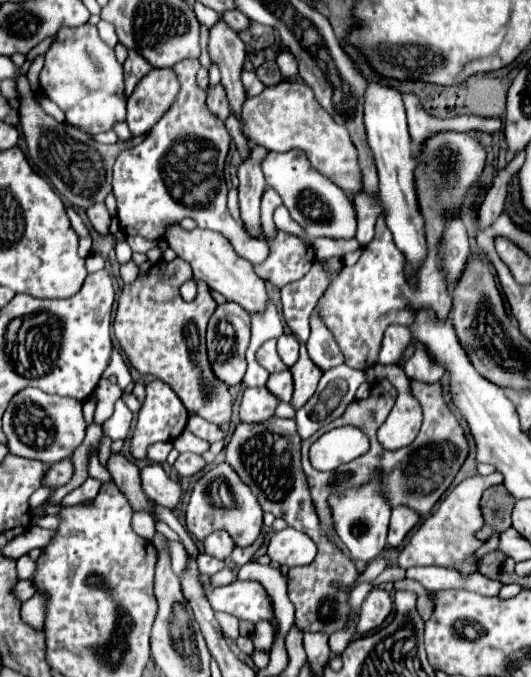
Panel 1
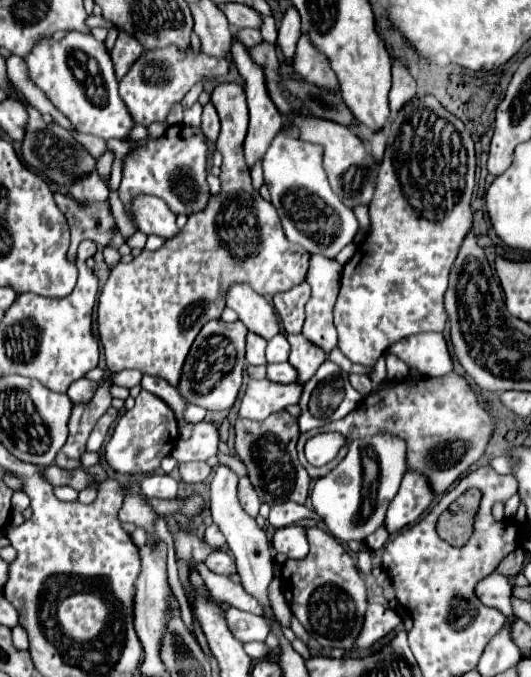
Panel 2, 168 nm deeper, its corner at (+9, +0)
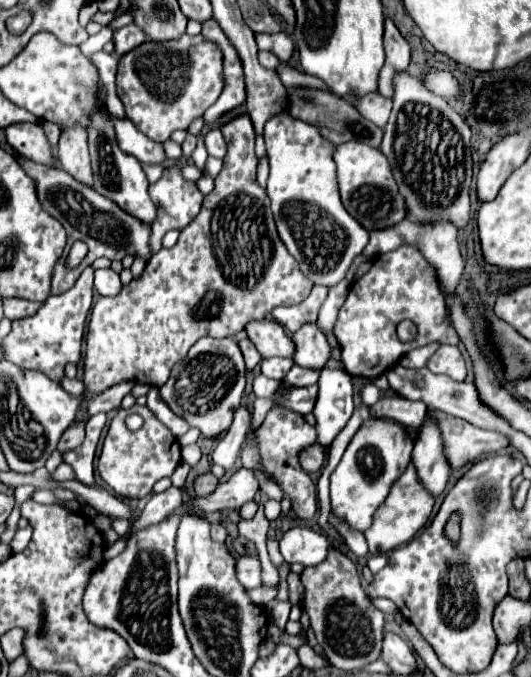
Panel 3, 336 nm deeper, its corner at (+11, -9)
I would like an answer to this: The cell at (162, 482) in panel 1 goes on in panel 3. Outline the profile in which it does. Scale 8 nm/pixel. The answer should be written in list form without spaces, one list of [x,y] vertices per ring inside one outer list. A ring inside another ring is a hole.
[[[171,486],[169,490],[165,490],[161,494],[153,494],[147,500],[141,518],[133,524],[130,534],[151,524],[159,523],[169,514],[177,512],[181,508],[181,502],[183,502],[183,492],[181,492],[181,488],[175,488],[175,486]]]

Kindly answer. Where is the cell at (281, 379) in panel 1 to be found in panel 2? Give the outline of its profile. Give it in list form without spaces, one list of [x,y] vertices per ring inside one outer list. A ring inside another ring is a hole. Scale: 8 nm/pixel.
[[[277,363],[277,365],[267,365],[267,379],[287,385],[297,379],[297,373],[289,363]]]

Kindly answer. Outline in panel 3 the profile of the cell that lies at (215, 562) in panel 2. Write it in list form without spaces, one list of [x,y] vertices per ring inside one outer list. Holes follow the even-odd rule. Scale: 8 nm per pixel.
[[[237,558],[237,578],[245,588],[259,588],[261,586],[259,558]]]

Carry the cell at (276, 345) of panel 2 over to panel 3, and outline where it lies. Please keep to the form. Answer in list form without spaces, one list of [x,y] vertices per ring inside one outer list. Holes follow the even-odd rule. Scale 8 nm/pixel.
[[[265,358],[261,362],[261,374],[273,380],[283,380],[293,364],[295,362],[291,362],[289,358]]]

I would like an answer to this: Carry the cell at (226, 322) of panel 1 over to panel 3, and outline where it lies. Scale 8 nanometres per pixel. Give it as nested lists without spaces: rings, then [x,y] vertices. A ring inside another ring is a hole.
[[[201,338],[187,354],[187,362],[173,366],[169,380],[159,388],[163,402],[183,418],[191,428],[197,428],[205,438],[219,438],[229,430],[233,412],[241,404],[245,390],[245,362],[233,338]]]

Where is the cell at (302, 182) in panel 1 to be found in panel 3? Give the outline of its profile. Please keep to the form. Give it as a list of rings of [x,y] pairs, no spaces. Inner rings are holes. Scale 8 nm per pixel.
[[[287,110],[277,114],[277,118],[271,118],[265,124],[263,130],[265,136],[265,146],[267,146],[267,156],[271,164],[271,174],[267,180],[267,194],[271,198],[271,210],[275,214],[275,224],[281,240],[285,242],[287,250],[295,260],[299,262],[301,272],[315,284],[315,286],[325,286],[333,288],[341,278],[345,278],[351,262],[355,256],[359,256],[365,248],[365,242],[369,242],[369,232],[355,220],[351,214],[343,208],[341,198],[339,198],[339,188],[337,188],[337,172],[335,172],[335,162],[333,162],[333,152],[335,144],[325,140],[313,124],[307,124],[299,118],[293,118]]]

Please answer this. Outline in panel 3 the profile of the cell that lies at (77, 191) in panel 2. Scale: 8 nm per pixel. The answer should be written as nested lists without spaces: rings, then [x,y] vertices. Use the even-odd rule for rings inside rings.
[[[83,126],[63,128],[59,146],[57,146],[59,164],[63,170],[73,174],[79,182],[93,186],[93,172],[87,150],[87,132]]]

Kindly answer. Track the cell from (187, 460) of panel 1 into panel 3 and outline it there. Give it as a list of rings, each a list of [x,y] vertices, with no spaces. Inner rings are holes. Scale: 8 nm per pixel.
[[[211,472],[201,474],[201,476],[195,480],[195,496],[197,496],[197,498],[209,496],[209,494],[217,488],[217,484],[219,484],[219,480],[217,480]]]

